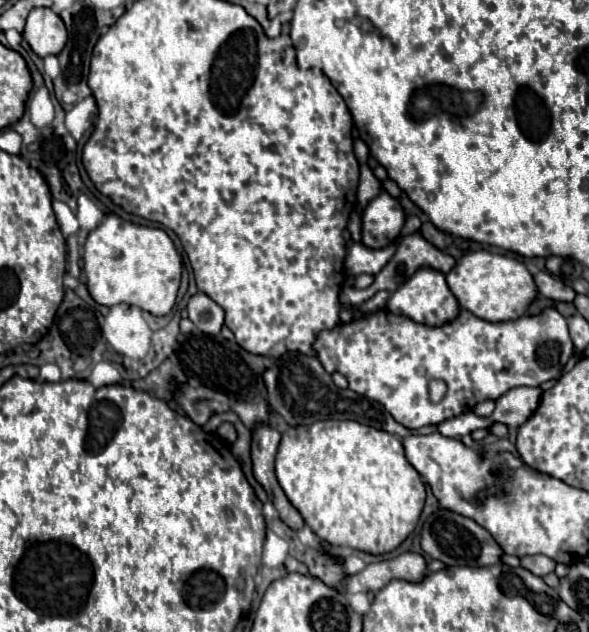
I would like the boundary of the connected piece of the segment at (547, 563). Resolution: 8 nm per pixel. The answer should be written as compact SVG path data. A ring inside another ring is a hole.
M538 554L538 556L522 556L520 564L526 570L530 570L532 574L536 574L536 576L546 576L546 574L554 572L554 566L556 566L554 560L550 560L548 556L542 556L542 554Z

